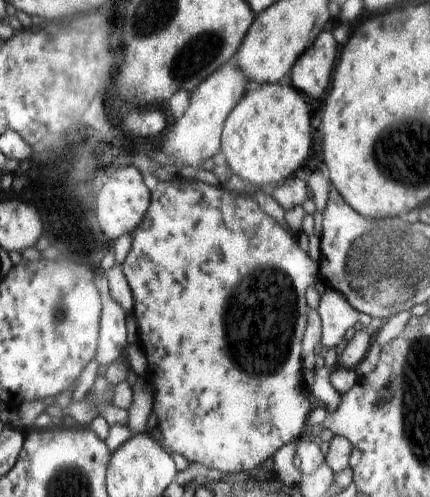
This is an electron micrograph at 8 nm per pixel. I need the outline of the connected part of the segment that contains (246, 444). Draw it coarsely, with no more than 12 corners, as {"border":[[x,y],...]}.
{"border":[[146,177],[121,268],[161,444],[257,469],[318,279],[248,194]]}

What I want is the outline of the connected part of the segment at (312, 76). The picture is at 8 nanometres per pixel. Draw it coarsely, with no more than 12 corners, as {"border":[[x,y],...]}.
{"border":[[321,31],[290,72],[291,86],[320,98],[336,68],[338,34]]}

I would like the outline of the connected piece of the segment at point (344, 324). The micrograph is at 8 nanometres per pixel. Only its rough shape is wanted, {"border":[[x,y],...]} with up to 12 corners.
{"border":[[327,287],[317,314],[321,343],[336,347],[358,322],[371,316],[357,312]]}

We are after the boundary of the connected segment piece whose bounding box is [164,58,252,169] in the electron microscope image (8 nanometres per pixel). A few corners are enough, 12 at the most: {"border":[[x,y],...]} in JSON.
{"border":[[232,58],[191,92],[164,148],[198,169],[252,87]]}

